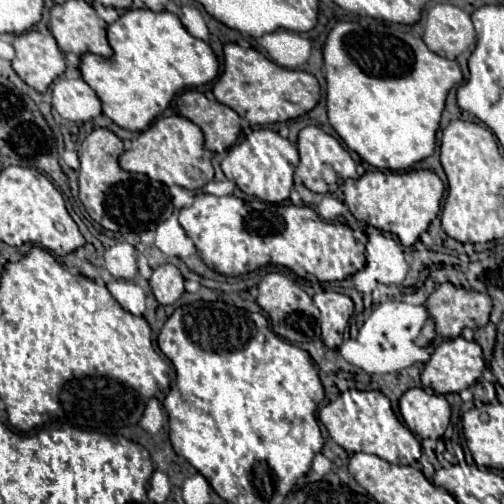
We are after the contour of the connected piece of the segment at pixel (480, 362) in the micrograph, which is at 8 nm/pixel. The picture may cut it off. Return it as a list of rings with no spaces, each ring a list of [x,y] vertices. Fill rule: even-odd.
[[[462,336],[454,338],[454,340],[444,340],[436,350],[434,356],[426,362],[424,370],[422,370],[422,384],[438,394],[448,394],[448,392],[460,392],[464,388],[468,388],[470,384],[474,384],[482,372],[484,372],[484,354],[480,344],[476,344],[474,340],[468,342]]]

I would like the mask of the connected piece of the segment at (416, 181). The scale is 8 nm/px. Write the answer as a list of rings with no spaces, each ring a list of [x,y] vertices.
[[[426,168],[392,172],[392,170],[370,170],[356,180],[342,184],[344,202],[356,220],[368,222],[382,232],[390,232],[400,238],[402,246],[412,246],[422,232],[428,230],[430,222],[440,212],[440,200],[444,196],[442,180]]]

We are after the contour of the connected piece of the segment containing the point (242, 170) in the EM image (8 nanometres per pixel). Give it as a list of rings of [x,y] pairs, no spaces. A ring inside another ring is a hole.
[[[260,128],[248,134],[240,144],[232,146],[222,160],[222,172],[228,180],[236,182],[236,186],[250,196],[256,196],[266,202],[284,202],[290,196],[292,190],[292,174],[294,174],[294,162],[298,162],[296,146],[282,138],[278,132]]]

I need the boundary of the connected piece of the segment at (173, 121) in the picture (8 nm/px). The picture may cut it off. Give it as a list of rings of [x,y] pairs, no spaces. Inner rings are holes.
[[[160,116],[158,120],[154,120],[132,142],[132,150],[120,154],[118,162],[120,162],[120,168],[124,168],[128,172],[146,174],[148,178],[164,182],[166,186],[178,184],[178,186],[188,188],[188,190],[202,188],[208,182],[208,168],[210,168],[210,180],[212,180],[212,174],[214,174],[210,158],[208,158],[208,152],[204,148],[202,130],[194,122],[184,118],[184,116]],[[190,168],[196,168],[200,172],[200,176],[192,178],[188,174]]]

